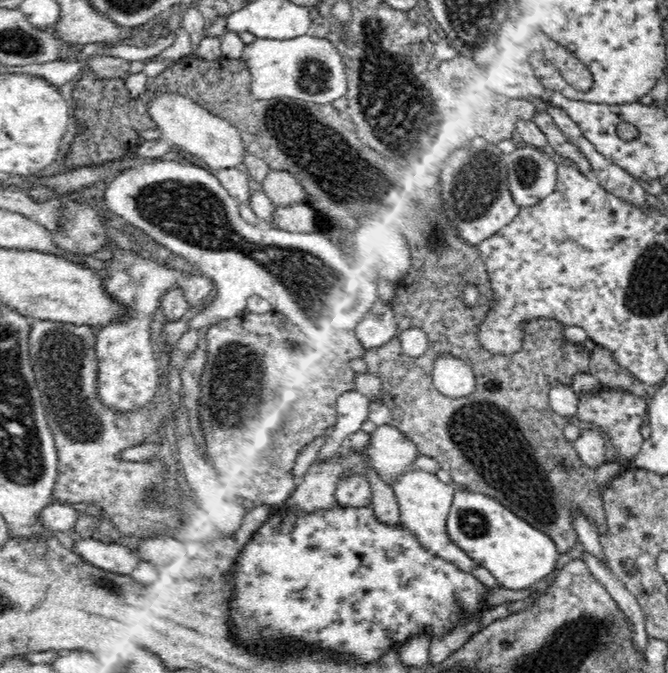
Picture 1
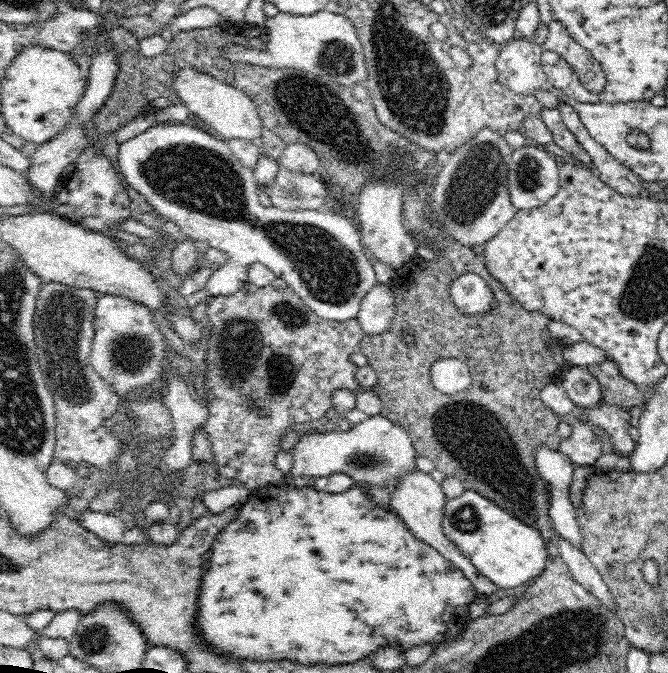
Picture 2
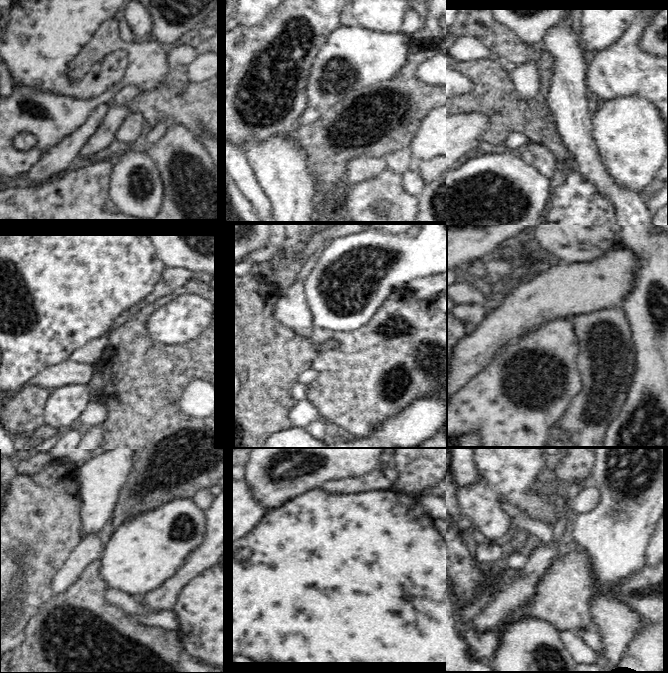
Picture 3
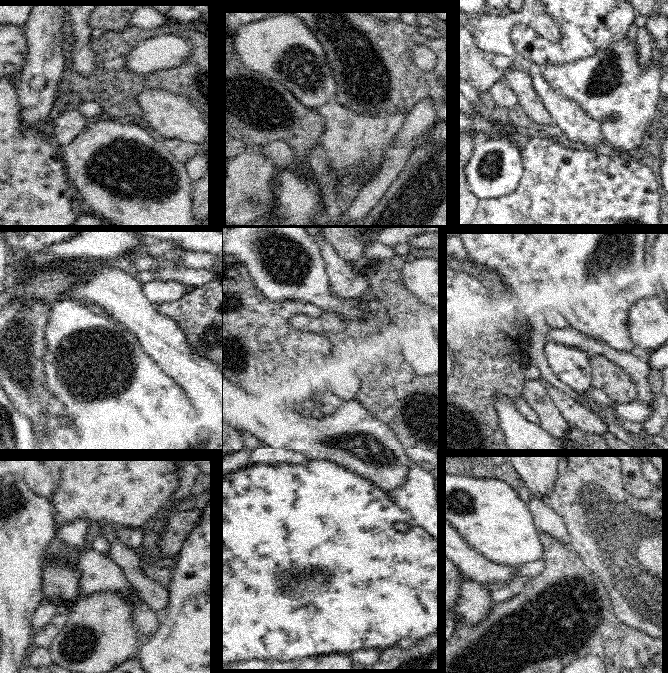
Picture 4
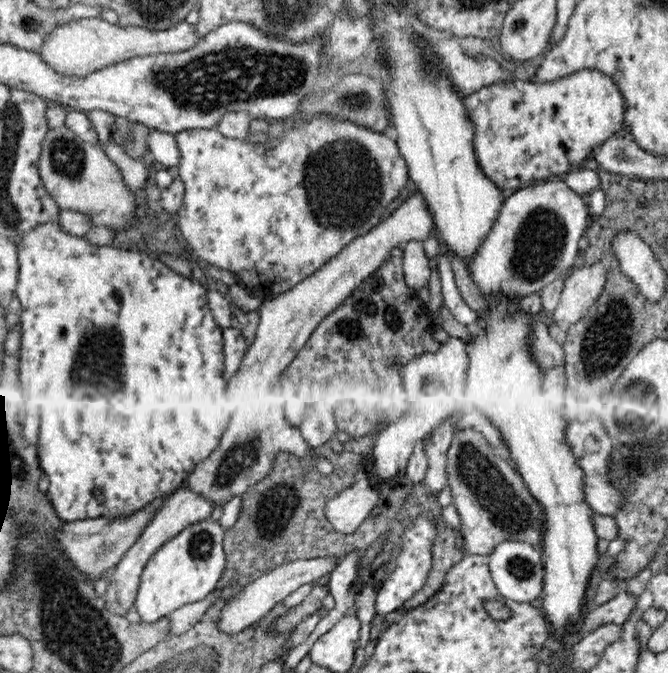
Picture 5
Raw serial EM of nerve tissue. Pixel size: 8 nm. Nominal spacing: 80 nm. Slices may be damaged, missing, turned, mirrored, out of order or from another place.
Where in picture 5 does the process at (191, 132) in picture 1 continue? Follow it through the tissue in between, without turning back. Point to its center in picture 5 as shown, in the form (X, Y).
(581, 290)

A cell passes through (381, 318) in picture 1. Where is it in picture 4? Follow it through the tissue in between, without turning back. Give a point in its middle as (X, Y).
(344, 283)

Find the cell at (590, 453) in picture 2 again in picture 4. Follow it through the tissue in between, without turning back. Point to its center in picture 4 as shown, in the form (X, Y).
(579, 418)

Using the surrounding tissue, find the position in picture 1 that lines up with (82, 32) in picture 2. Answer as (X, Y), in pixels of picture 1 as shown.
(64, 69)

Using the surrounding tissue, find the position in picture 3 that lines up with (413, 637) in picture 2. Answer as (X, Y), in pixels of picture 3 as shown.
(248, 638)

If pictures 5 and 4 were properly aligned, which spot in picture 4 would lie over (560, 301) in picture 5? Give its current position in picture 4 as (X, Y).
(187, 139)

